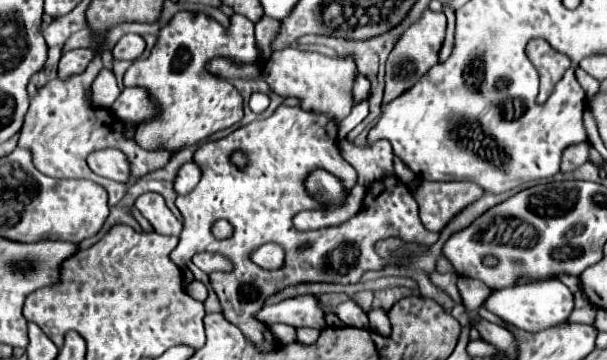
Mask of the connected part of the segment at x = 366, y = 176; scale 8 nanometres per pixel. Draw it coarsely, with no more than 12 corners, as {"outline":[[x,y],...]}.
{"outline":[[343,139],[343,159],[367,187],[393,175],[393,147],[385,139],[357,146]]}

